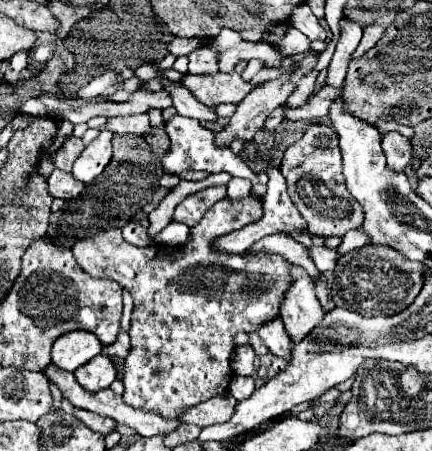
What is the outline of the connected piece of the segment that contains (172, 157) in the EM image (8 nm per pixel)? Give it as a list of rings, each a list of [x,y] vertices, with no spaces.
[[[174,116],[168,124],[166,124],[166,132],[170,136],[170,150],[162,154],[162,166],[166,172],[182,172],[182,170],[204,170],[208,174],[214,172],[228,172],[232,176],[240,176],[240,178],[254,178],[254,172],[250,168],[250,164],[234,154],[230,148],[216,148],[214,146],[214,132],[204,128],[200,122],[196,122],[194,118],[184,118],[184,116]]]

